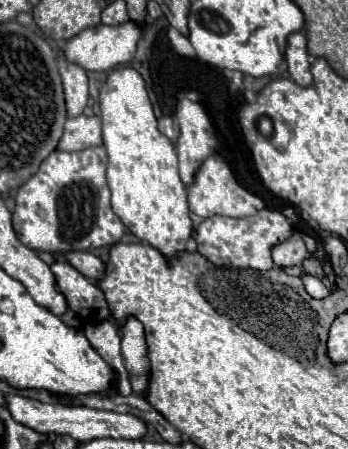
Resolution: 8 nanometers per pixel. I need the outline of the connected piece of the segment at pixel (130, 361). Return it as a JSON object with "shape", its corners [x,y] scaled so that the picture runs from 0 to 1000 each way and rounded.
{"shape":[[[374,706],[351,728],[351,795],[362,822],[374,831],[385,875],[408,880],[425,853],[425,795],[420,795],[420,764],[414,764],[414,728],[397,710]]]}

